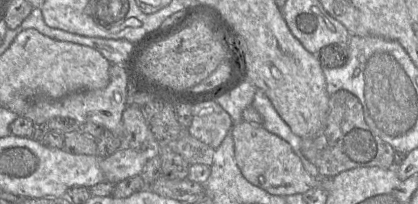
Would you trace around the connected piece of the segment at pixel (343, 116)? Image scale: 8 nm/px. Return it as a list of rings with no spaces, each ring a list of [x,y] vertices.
[[[338,90],[330,96],[325,125],[314,135],[302,138],[301,151],[316,166],[321,178],[334,177],[360,167],[394,168],[394,148],[372,131],[365,120],[361,102],[353,93],[346,90]]]

